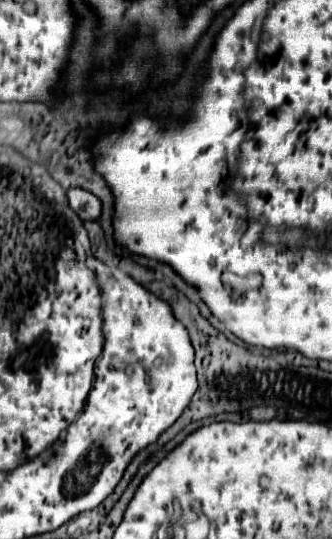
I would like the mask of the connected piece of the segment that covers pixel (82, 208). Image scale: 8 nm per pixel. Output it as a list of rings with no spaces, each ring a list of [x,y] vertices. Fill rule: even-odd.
[[[69,189],[67,197],[69,197],[71,209],[83,221],[95,221],[95,219],[99,219],[99,215],[101,215],[101,201],[93,193],[89,193],[85,189]]]

